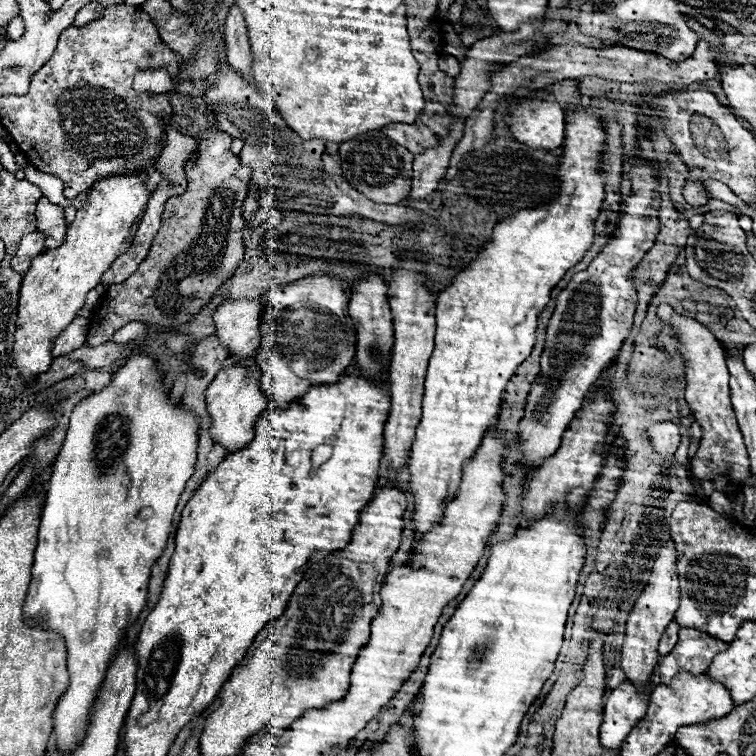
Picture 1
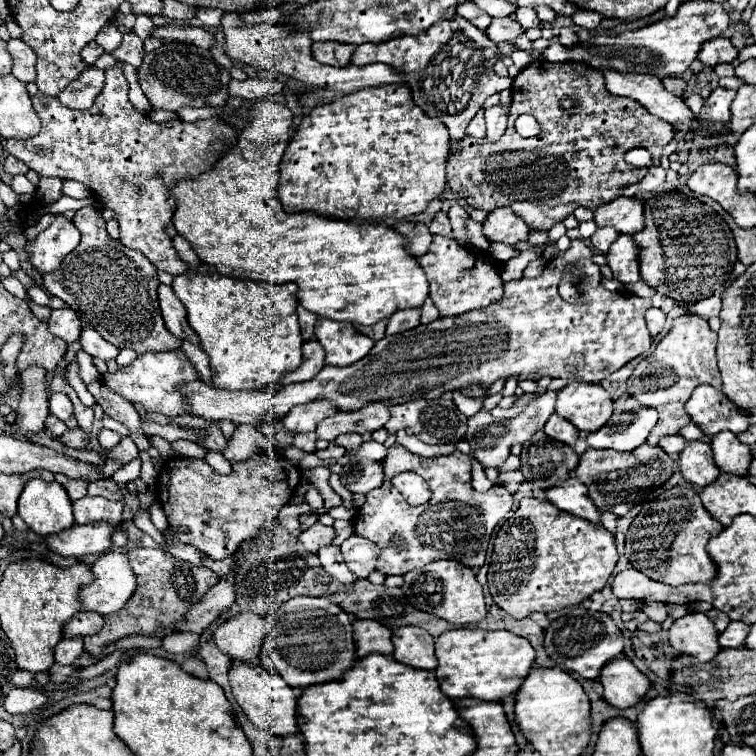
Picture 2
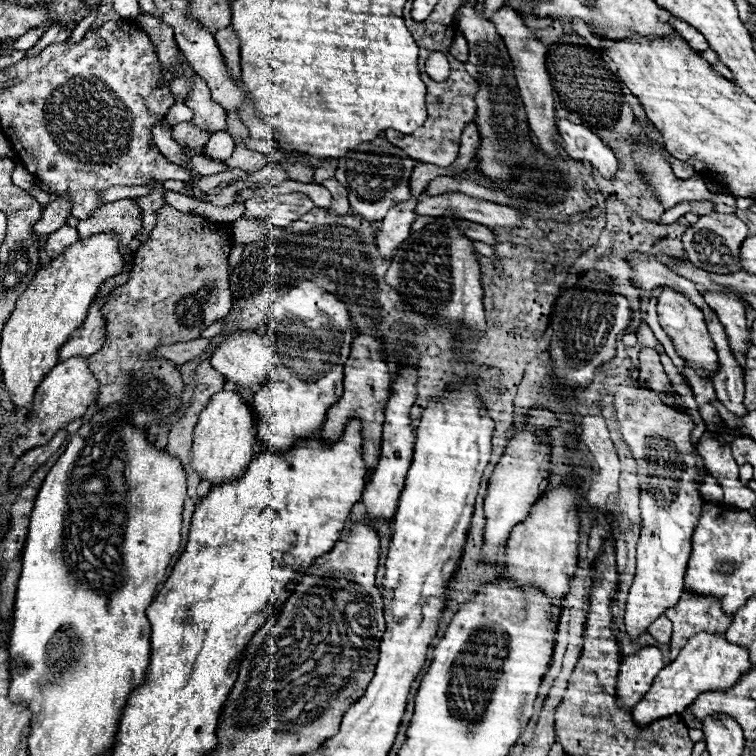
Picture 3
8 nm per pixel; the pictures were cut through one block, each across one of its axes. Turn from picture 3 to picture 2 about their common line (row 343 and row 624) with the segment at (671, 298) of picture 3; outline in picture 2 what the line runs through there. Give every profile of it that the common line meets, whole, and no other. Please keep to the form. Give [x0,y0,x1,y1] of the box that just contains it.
[668,612,720,662]

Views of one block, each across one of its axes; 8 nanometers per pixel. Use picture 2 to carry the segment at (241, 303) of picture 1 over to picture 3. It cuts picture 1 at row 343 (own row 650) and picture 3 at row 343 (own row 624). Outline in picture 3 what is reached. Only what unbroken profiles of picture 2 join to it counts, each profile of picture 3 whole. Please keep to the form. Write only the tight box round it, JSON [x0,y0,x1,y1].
[210,330,274,392]

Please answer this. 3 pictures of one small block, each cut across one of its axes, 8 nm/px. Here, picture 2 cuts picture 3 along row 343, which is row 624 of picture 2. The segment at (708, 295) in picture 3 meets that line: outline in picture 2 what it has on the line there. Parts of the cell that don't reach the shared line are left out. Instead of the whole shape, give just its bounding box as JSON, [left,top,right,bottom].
[720,622,750,648]

